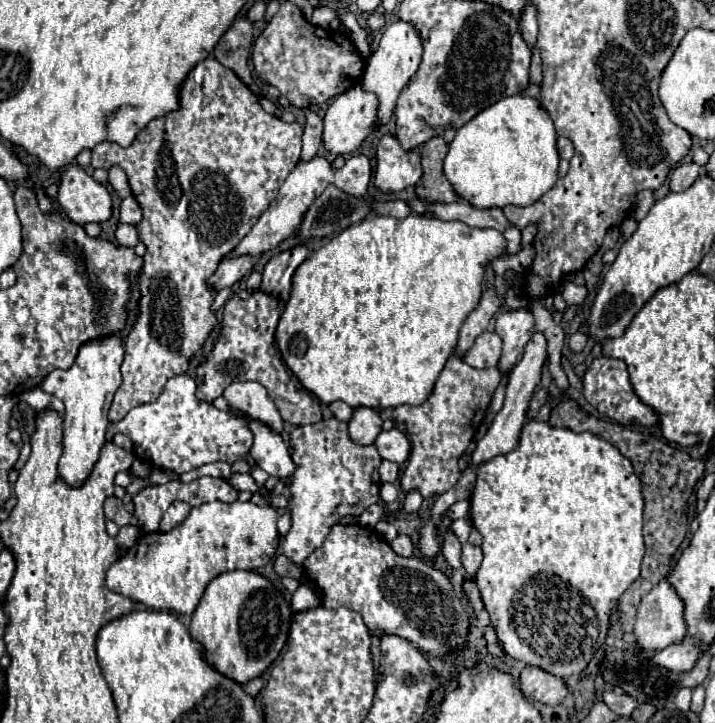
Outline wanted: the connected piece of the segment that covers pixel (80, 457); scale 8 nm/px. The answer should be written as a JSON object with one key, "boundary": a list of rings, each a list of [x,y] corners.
{"boundary":[[[118,335],[100,339],[100,341],[90,341],[82,345],[74,365],[68,371],[56,369],[42,383],[42,391],[52,393],[54,397],[62,399],[66,405],[58,475],[70,487],[80,487],[88,479],[106,443],[106,429],[110,423],[108,409],[116,389],[122,383],[122,375],[120,375],[122,359],[124,359],[124,347]]]}

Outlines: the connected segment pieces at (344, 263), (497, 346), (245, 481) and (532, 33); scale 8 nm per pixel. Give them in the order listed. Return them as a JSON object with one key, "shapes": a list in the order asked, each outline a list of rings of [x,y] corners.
{"shapes":[[[[408,215],[406,219],[396,217],[368,217],[362,223],[356,223],[348,229],[344,229],[338,237],[330,239],[324,247],[320,247],[312,257],[308,257],[294,273],[292,277],[292,293],[286,303],[286,309],[280,317],[278,329],[276,329],[276,345],[284,359],[284,363],[292,369],[292,373],[298,377],[298,381],[312,391],[322,403],[330,405],[332,401],[344,401],[352,409],[358,407],[370,407],[376,411],[398,407],[398,405],[420,405],[430,393],[432,387],[444,369],[446,359],[454,353],[456,341],[458,341],[458,329],[464,323],[464,319],[470,315],[470,311],[478,305],[482,295],[482,275],[484,275],[484,263],[502,255],[506,251],[506,239],[496,229],[476,229],[468,227],[460,221],[440,221],[440,219],[428,219],[422,215]]],[[[484,331],[474,347],[464,355],[464,361],[476,369],[484,369],[484,367],[496,367],[502,355],[502,339],[496,333]]],[[[244,473],[244,475],[232,475],[232,477],[228,479],[228,483],[232,483],[232,487],[236,487],[238,491],[252,491],[252,493],[258,493],[256,481],[252,479],[250,473]]],[[[532,5],[524,7],[522,19],[520,19],[520,31],[524,41],[530,45],[530,49],[536,45],[536,35],[538,35],[538,23],[536,23],[536,9]]]]}

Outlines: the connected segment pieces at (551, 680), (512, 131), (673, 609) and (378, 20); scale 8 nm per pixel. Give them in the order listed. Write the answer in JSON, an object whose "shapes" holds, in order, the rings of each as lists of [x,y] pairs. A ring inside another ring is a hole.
{"shapes":[[[[524,667],[520,671],[520,691],[532,699],[546,705],[558,705],[568,697],[568,687],[560,677],[554,677],[538,667]]],[[[526,95],[504,97],[488,109],[480,111],[472,121],[458,129],[454,141],[448,145],[448,155],[444,159],[444,175],[452,183],[458,197],[468,201],[476,209],[506,207],[506,205],[532,205],[556,183],[558,171],[558,151],[556,151],[556,131],[550,115],[540,107],[540,103]]],[[[662,579],[640,603],[634,623],[636,645],[642,651],[660,651],[672,643],[680,643],[686,637],[686,621],[684,621],[684,603],[678,599],[674,587]]],[[[372,11],[366,19],[366,27],[370,31],[380,31],[386,25],[386,15],[382,11]]]]}

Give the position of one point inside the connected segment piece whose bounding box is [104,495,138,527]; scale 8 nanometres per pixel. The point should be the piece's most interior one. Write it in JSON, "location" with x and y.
{"location":[114,508]}

